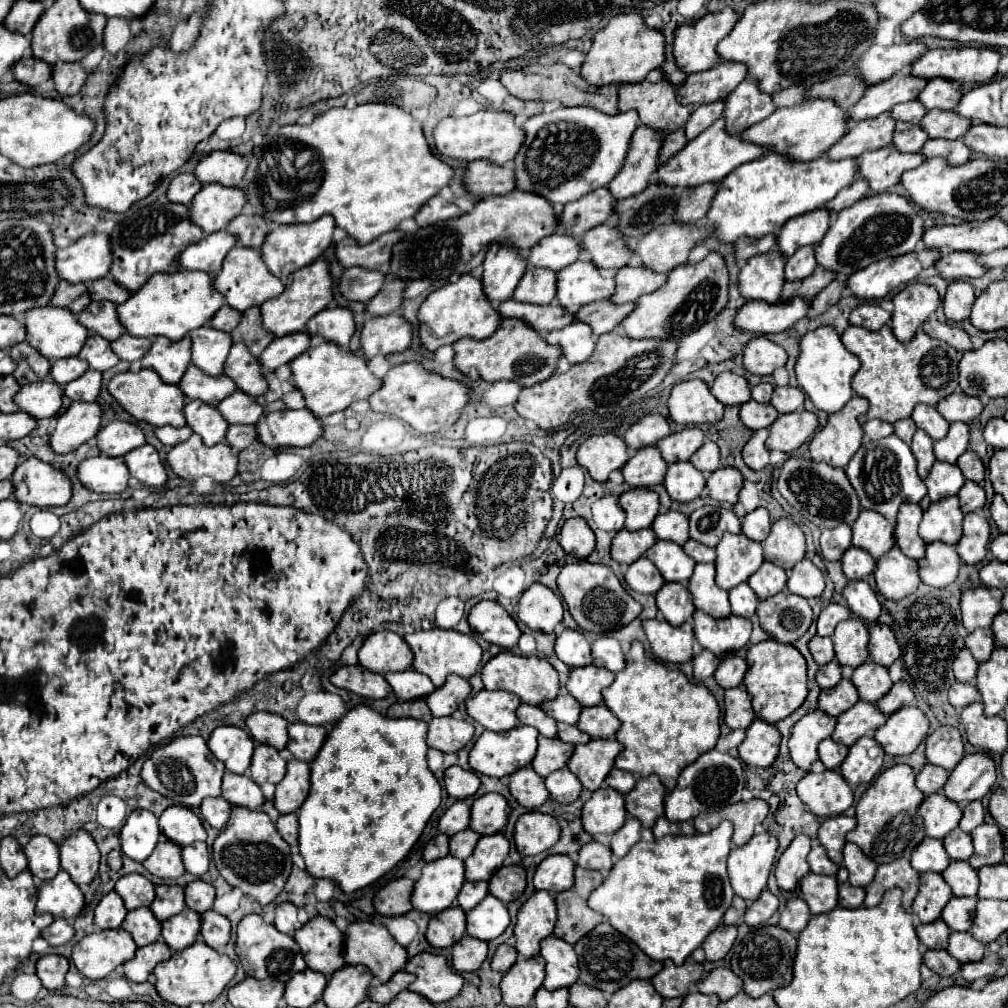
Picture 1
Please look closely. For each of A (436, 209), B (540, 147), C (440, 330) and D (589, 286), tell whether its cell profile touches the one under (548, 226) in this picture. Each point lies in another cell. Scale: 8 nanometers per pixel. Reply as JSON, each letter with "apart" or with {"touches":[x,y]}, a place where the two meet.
{"A":{"touches":[442,222]},"B":{"touches":[541,196]},"C":{"touches":[444,284]},"D":"apart"}

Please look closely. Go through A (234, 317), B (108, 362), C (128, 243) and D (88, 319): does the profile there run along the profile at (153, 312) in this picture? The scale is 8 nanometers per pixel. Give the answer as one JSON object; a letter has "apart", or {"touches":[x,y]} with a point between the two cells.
{"A":{"touches":[216,312]},"B":"apart","C":{"touches":[149,277]},"D":{"touches":[119,319]}}

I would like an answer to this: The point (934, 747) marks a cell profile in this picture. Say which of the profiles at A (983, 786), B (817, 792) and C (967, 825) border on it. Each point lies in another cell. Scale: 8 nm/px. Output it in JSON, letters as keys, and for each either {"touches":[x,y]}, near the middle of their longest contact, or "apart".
{"A":{"touches":[957,763]},"B":"apart","C":"apart"}

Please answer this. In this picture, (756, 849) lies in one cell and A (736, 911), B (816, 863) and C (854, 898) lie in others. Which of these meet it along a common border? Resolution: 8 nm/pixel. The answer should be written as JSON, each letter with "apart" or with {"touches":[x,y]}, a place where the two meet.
{"A":{"touches":[741,898]},"B":"apart","C":"apart"}

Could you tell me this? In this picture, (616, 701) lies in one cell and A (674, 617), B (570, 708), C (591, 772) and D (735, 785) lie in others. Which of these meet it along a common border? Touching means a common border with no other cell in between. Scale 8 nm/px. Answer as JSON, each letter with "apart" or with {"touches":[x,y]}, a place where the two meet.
{"A":"apart","B":"apart","C":{"touches":[621,749]},"D":{"touches":[686,766]}}

